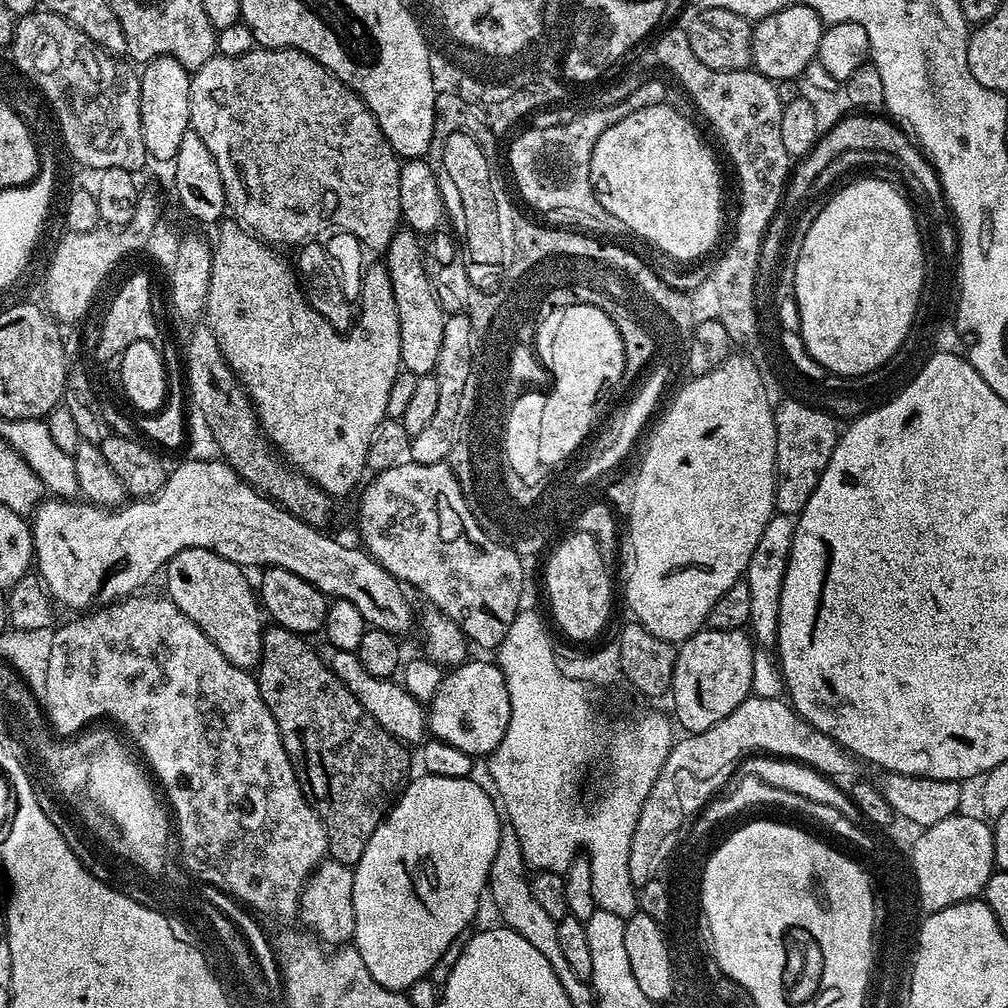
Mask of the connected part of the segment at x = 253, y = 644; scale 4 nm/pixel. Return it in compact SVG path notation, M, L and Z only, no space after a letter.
M183 548L166 565L168 572L167 599L172 600L190 622L194 622L214 642L218 650L234 666L252 670L259 665L264 647L265 625L260 624L262 608L257 593L248 585L245 569L210 550Z

